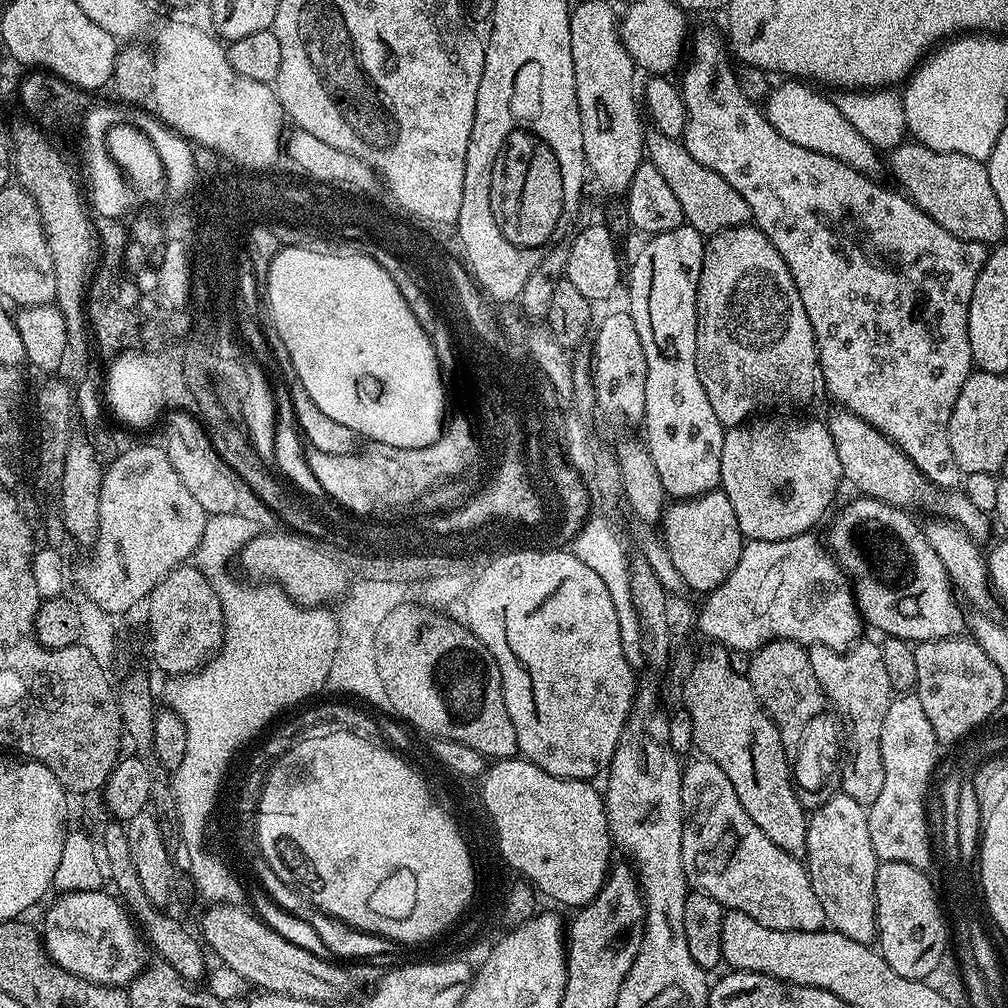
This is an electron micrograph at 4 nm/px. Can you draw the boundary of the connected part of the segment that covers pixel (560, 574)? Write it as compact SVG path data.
M521 550L519 552L506 552L502 556L491 559L476 573L476 581L467 586L463 593L464 604L463 623L476 635L490 650L494 662L498 662L498 670L502 678L502 694L506 702L506 714L510 714L510 722L514 722L514 734L518 738L518 752L523 759L537 764L546 774L561 776L563 780L591 781L599 769L600 771L609 763L618 742L628 726L628 716L632 713L632 704L636 701L638 683L633 661L622 654L622 634L618 630L618 614L614 614L614 602L610 602L610 590L606 590L606 582L586 566L570 550L553 550L551 552L533 552Z

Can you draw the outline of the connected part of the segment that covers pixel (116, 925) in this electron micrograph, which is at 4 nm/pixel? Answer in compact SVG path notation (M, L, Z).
M99 889L61 893L49 906L40 933L48 956L68 973L95 984L124 988L144 968L147 947L127 909L109 894Z

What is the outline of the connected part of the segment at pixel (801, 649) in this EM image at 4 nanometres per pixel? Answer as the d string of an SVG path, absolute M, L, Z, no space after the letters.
M772 640L752 653L747 677L760 705L774 722L778 738L784 743L784 751L795 752L802 730L806 730L806 721L826 699L818 678L814 678L814 669L810 667L808 648L793 640Z

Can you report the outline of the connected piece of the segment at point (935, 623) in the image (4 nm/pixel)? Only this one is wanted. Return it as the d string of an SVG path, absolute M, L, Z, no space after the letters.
M857 495L836 517L833 515L832 529L826 536L826 544L834 553L837 564L844 569L856 598L861 617L884 632L885 637L896 636L899 640L919 642L941 640L947 636L958 636L966 628L966 612L960 609L961 601L954 591L938 554L926 542L926 534L911 511L895 508L881 500Z

